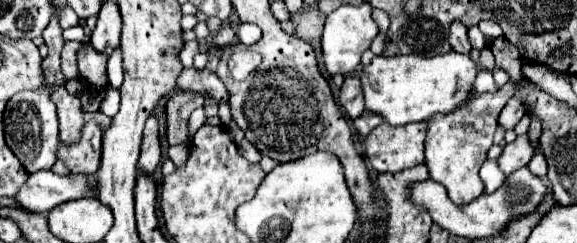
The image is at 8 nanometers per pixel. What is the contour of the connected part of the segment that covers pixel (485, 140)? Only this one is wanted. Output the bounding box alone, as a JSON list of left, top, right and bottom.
[426,76,528,204]

